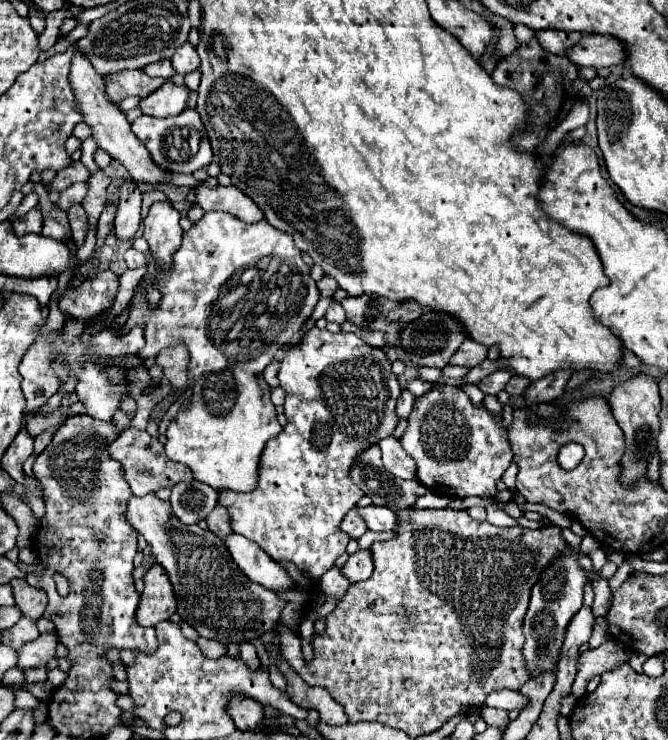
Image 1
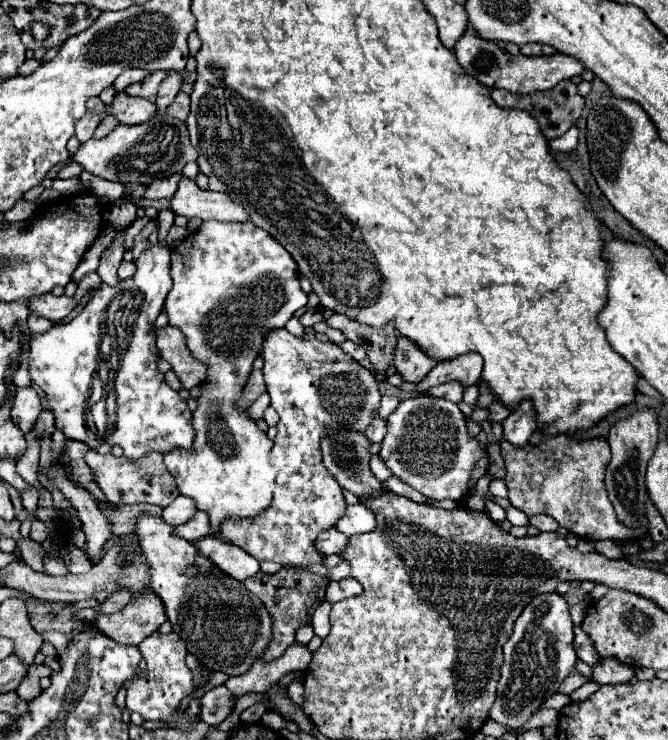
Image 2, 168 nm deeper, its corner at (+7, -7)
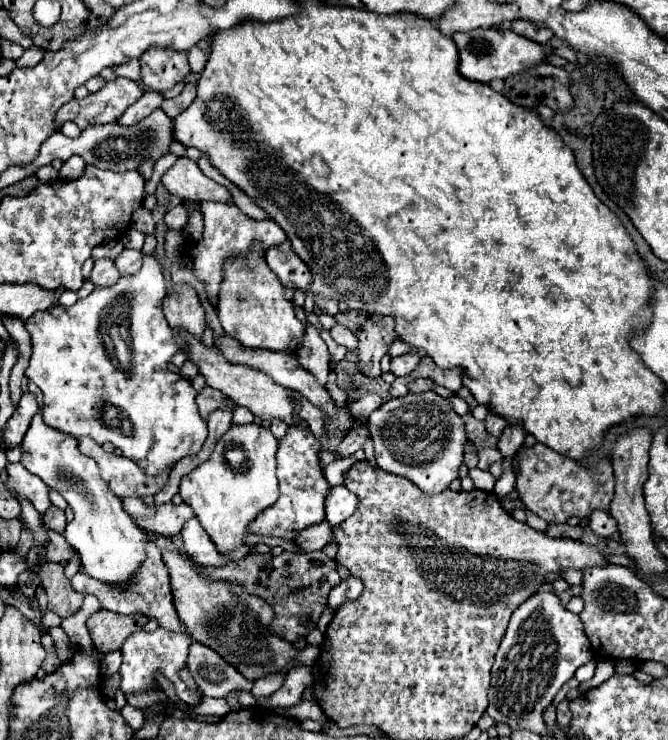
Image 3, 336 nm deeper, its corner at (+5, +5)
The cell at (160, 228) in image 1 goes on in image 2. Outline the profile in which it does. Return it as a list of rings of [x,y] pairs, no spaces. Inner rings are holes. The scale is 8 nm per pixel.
[[[148,244],[148,248],[136,258],[136,274],[130,280],[120,280],[118,288],[100,284],[92,300],[80,310],[80,314],[62,326],[52,326],[44,334],[34,334],[30,342],[30,376],[46,392],[48,408],[54,412],[56,428],[60,428],[68,440],[86,442],[92,450],[106,442],[118,444],[124,456],[134,460],[150,450],[168,452],[172,448],[192,448],[194,428],[190,426],[192,412],[186,402],[164,384],[164,374],[158,372],[158,350],[154,346],[156,330],[154,320],[162,312],[166,294],[172,288],[170,278],[170,248],[166,244]]]

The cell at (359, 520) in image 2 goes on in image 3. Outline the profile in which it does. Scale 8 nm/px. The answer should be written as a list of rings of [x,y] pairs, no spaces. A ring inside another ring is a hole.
[[[334,486],[332,492],[328,492],[328,500],[324,504],[326,510],[326,522],[332,526],[338,526],[346,518],[350,518],[356,512],[358,498],[348,492],[346,486]]]

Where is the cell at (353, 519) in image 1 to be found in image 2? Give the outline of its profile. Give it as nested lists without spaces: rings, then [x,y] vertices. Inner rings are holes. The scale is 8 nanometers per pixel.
[[[328,528],[318,536],[318,550],[322,554],[342,554],[342,548],[346,548],[348,538],[342,536],[336,528]]]

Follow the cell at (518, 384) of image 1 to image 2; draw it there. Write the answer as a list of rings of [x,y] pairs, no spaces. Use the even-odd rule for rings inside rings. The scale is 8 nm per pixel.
[[[494,400],[494,402],[492,402],[492,406],[490,406],[490,420],[502,422],[508,414],[510,414],[510,408],[506,408],[500,400]]]

